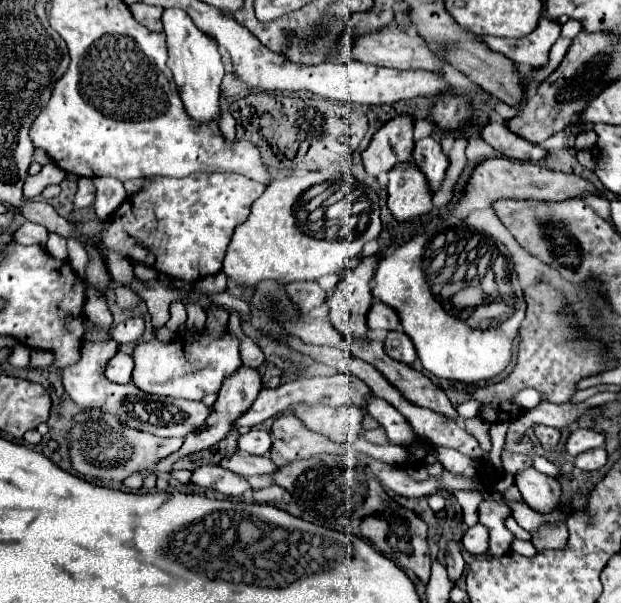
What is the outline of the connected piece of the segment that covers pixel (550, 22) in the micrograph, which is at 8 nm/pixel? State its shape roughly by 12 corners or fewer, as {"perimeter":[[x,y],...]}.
{"perimeter":[[541,18],[523,38],[483,36],[481,42],[517,64],[543,68],[561,24]]}

